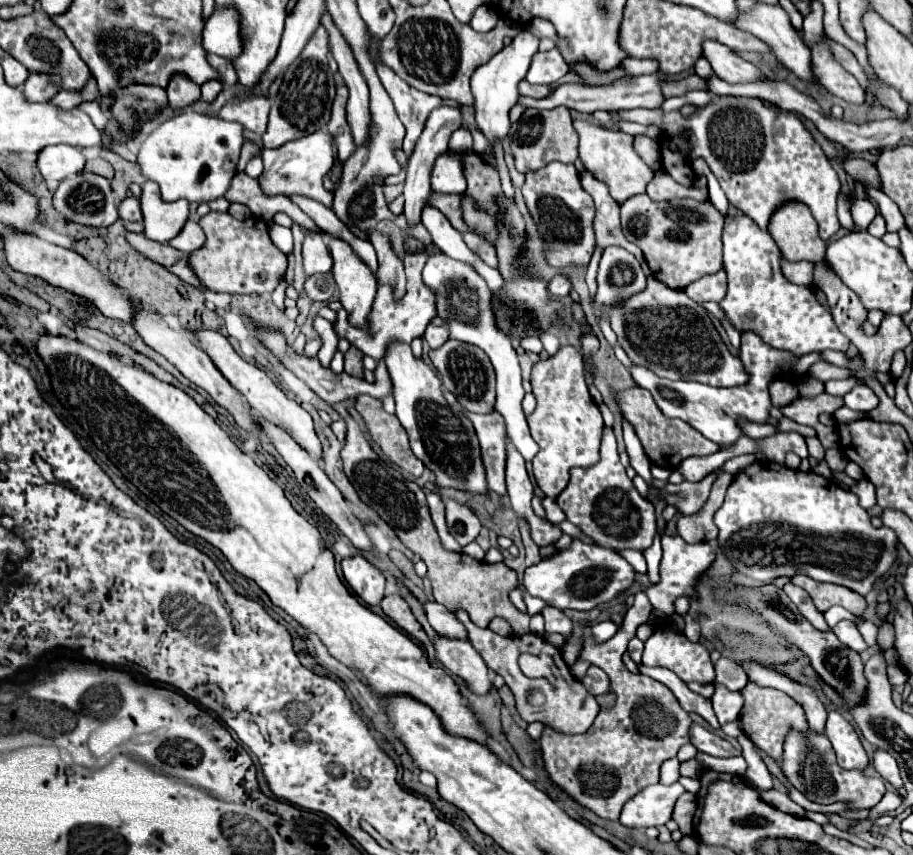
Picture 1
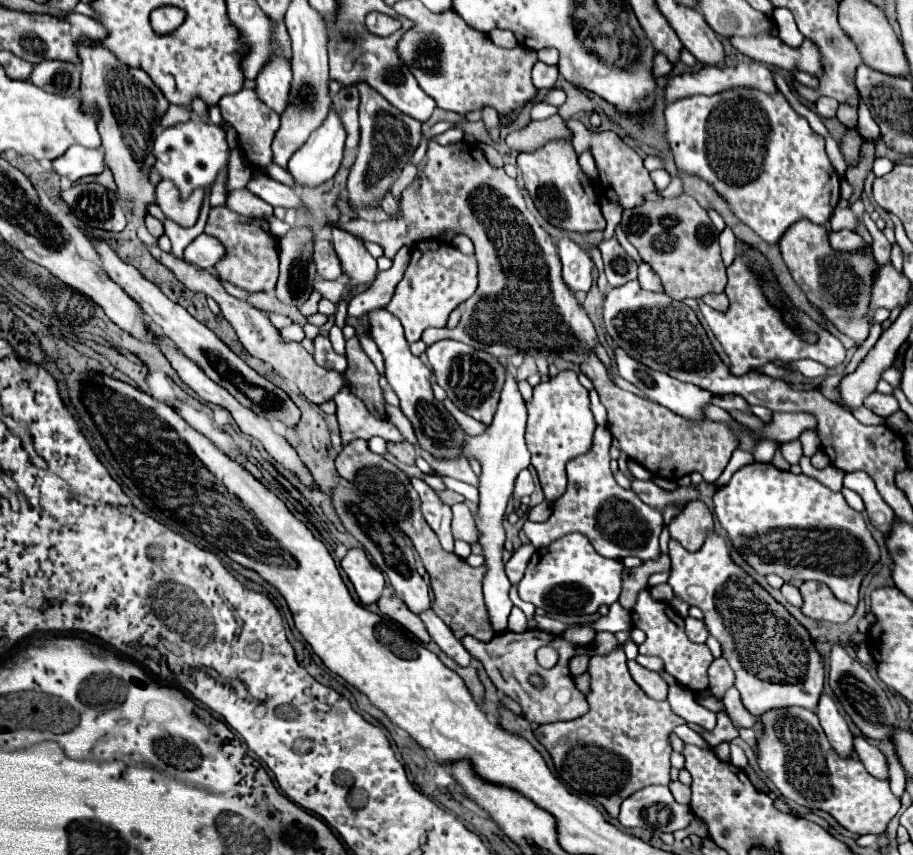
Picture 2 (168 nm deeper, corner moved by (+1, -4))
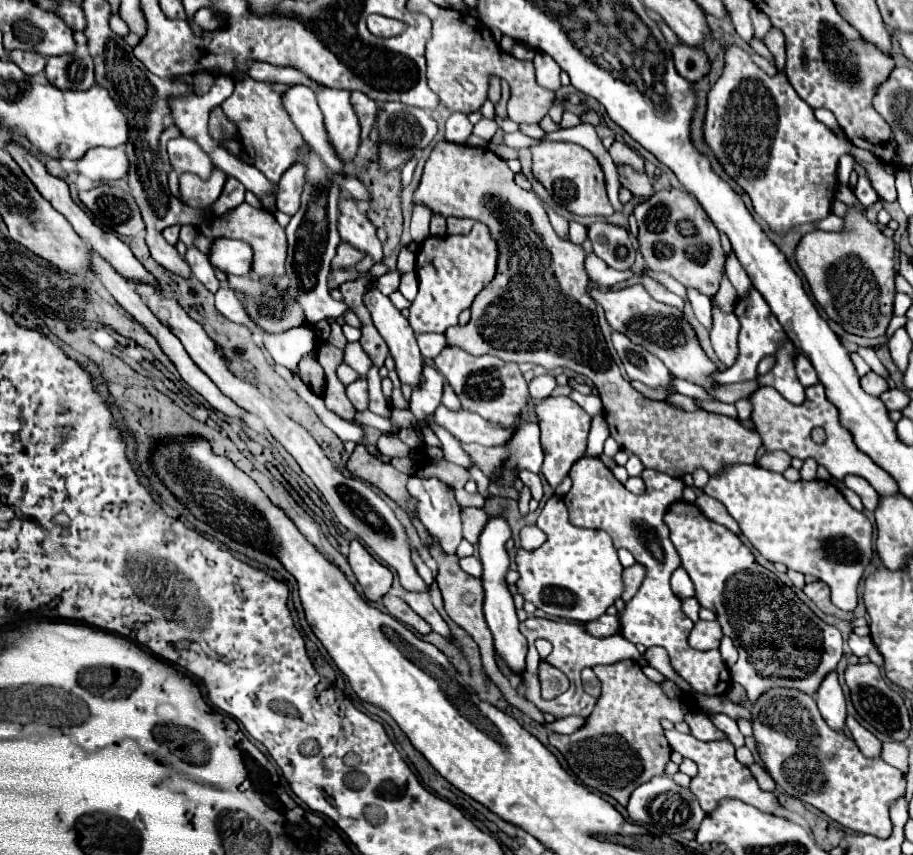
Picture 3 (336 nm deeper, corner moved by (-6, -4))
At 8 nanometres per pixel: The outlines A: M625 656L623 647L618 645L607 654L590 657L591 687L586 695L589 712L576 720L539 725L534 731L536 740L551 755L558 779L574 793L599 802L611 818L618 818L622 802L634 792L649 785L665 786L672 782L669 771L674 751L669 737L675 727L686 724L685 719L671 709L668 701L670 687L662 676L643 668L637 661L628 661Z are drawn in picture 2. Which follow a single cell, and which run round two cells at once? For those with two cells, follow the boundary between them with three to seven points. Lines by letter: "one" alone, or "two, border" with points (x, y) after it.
A: two, border (627, 660), (625, 663), (632, 679), (648, 695), (654, 699), (667, 699)

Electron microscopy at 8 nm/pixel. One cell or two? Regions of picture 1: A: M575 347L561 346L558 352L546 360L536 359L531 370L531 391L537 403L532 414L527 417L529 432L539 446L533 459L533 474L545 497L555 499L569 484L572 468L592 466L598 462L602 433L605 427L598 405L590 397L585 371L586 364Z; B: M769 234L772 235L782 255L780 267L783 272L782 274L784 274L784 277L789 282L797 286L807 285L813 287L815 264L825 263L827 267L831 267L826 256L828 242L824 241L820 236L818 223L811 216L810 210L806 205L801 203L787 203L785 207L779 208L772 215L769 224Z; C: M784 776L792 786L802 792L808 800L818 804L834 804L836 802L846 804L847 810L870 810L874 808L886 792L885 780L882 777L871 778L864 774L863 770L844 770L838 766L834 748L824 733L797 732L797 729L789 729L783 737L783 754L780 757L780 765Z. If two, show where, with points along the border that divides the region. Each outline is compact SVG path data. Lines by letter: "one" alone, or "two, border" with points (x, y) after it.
A: one
B: two, border (782, 256), (788, 261), (806, 259), (814, 264)
C: one

